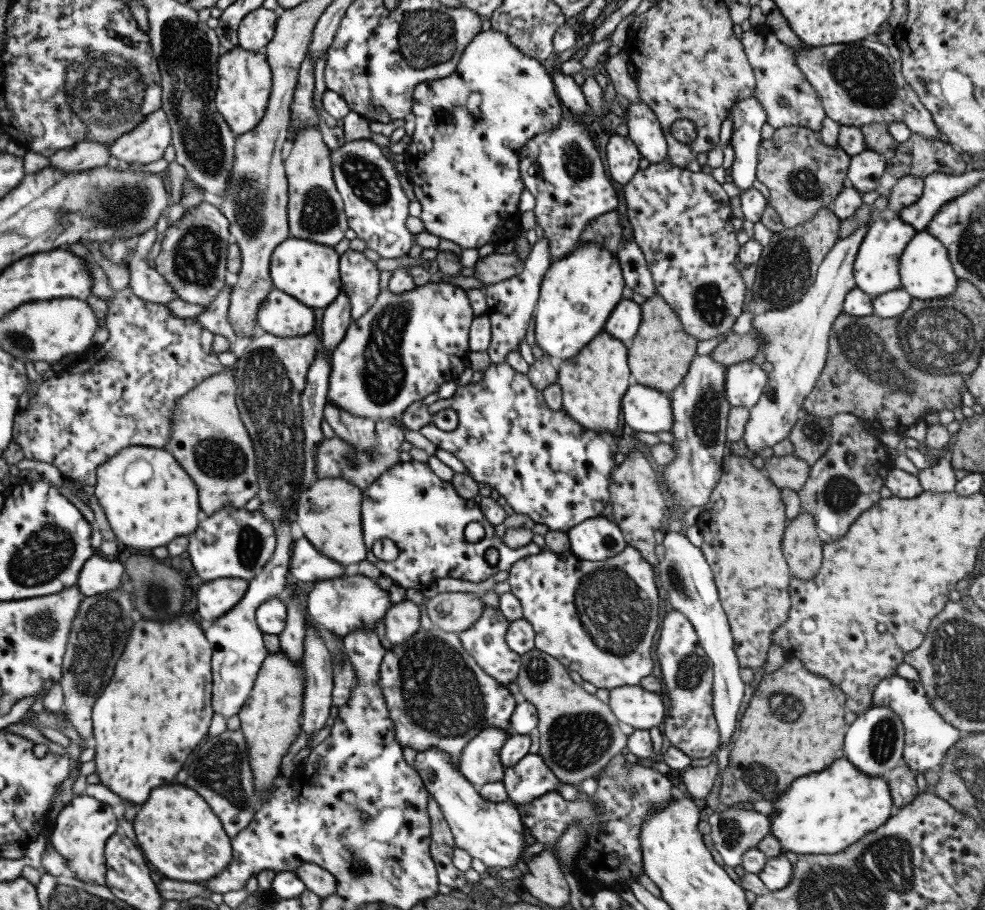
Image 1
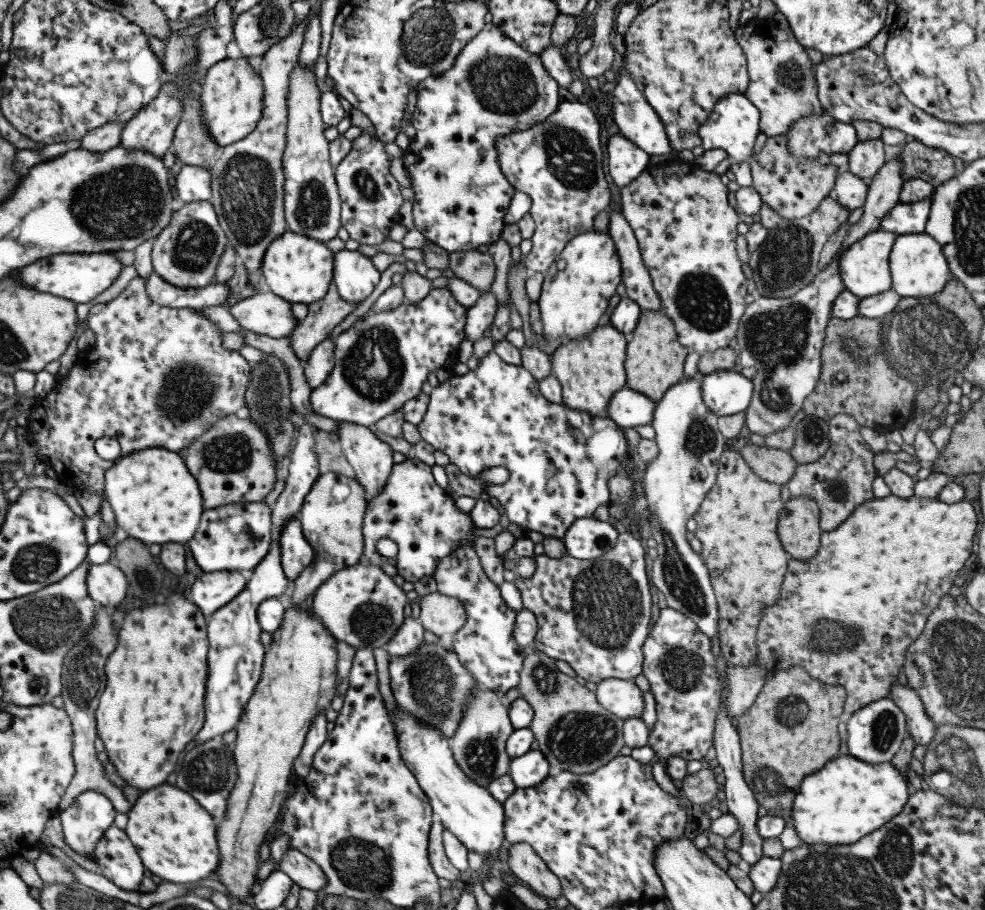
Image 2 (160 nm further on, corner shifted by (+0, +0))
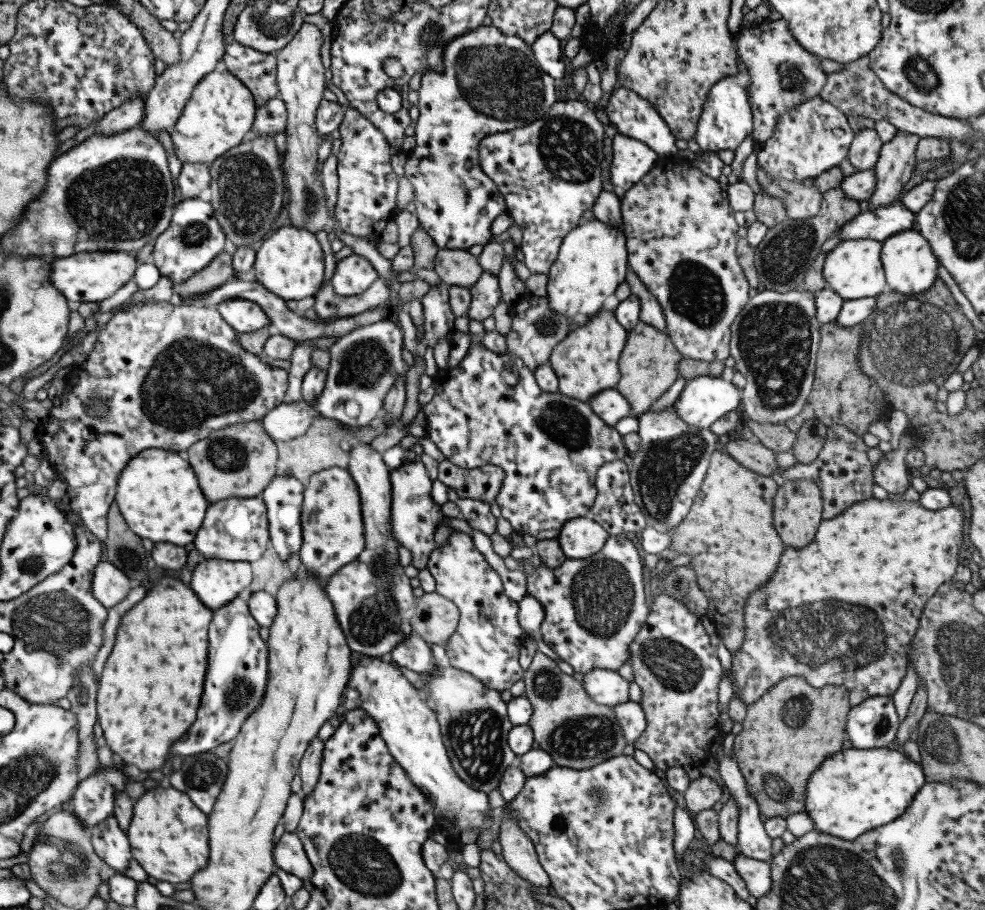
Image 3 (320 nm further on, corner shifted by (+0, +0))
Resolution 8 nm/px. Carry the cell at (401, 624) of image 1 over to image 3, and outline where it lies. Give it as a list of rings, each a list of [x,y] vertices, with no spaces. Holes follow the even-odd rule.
[[[411,633],[389,652],[387,659],[416,673],[427,673],[433,663],[429,645]]]

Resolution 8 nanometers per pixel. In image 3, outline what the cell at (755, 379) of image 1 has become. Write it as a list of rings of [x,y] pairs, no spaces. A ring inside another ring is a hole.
[[[699,376],[686,381],[673,403],[675,415],[685,424],[709,429],[723,414],[740,408],[737,387],[717,376]]]

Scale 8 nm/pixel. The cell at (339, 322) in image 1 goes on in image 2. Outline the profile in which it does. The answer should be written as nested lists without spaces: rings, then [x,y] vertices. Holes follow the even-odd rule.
[[[326,338],[314,346],[307,360],[304,360],[302,364],[304,380],[311,389],[319,386],[332,370],[334,365],[333,347],[334,341]]]

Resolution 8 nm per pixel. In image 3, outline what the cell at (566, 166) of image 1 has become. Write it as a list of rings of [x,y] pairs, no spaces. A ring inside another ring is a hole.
[[[558,100],[528,126],[497,132],[480,142],[477,156],[479,169],[497,186],[505,202],[506,213],[511,215],[513,222],[521,229],[521,240],[517,247],[531,275],[547,274],[563,237],[583,221],[581,215],[586,210],[591,211],[602,190],[599,180],[603,160],[603,128],[583,100]]]

